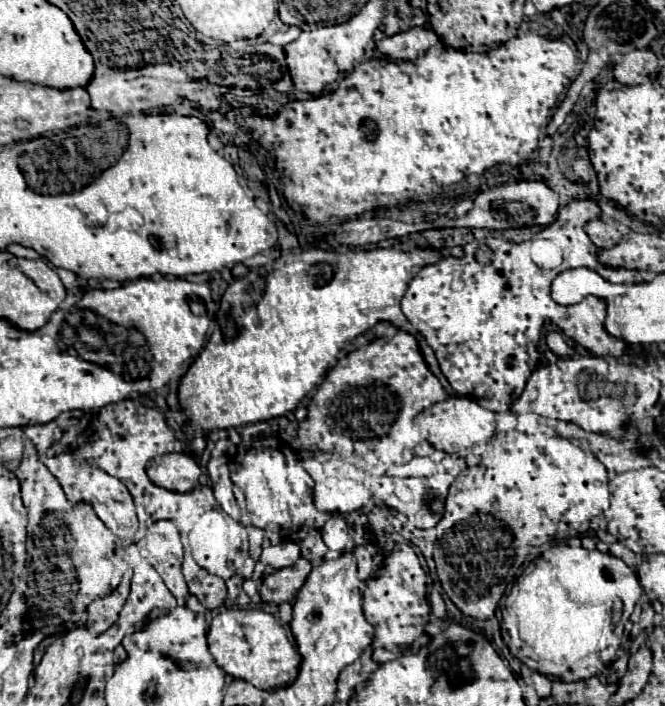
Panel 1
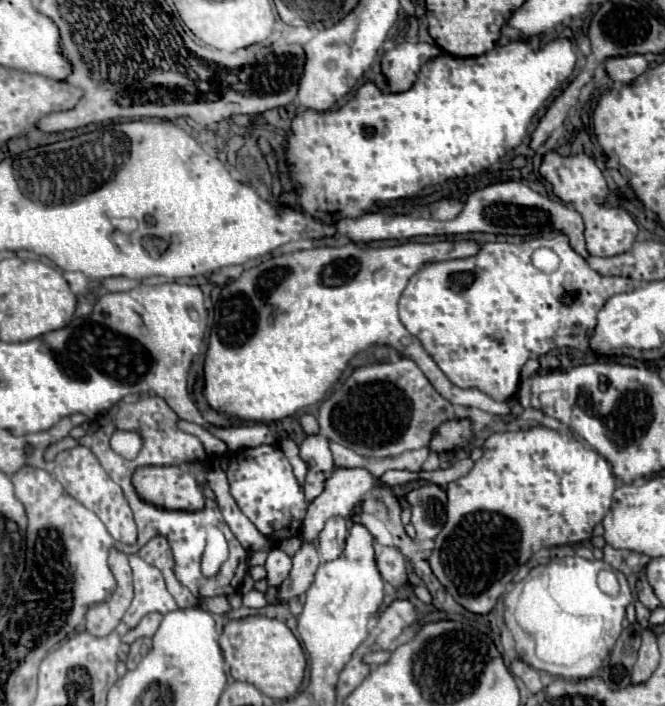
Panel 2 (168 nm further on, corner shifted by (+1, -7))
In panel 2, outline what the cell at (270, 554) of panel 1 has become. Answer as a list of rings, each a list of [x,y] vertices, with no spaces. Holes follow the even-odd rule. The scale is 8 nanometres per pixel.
[[[280,548],[270,550],[270,554],[266,558],[266,564],[264,564],[266,572],[268,572],[268,576],[266,576],[268,584],[278,588],[286,580],[286,576],[290,574],[290,564],[292,564],[292,560],[286,552],[282,552]]]

